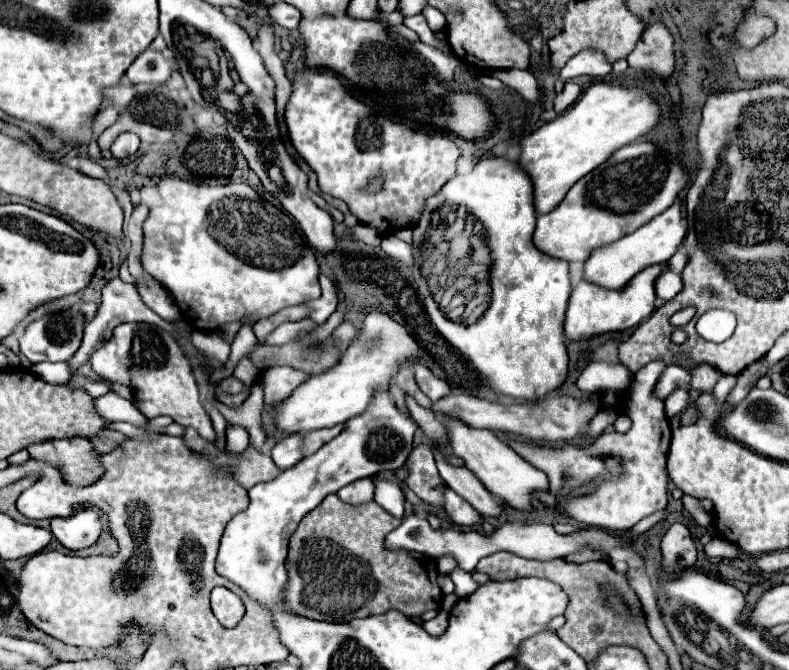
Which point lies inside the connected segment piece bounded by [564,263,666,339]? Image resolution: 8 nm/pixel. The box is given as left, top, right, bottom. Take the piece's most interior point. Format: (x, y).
(592, 310)

